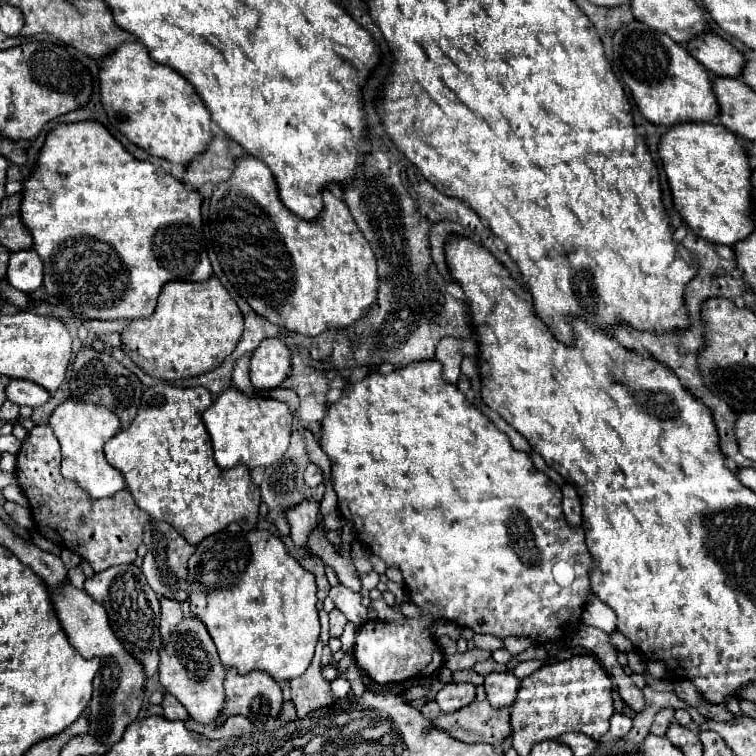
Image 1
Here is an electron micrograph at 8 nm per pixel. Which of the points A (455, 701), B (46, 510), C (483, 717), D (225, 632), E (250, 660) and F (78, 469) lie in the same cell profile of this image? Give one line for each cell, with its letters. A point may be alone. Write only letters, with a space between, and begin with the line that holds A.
A
B
C
D E
F

